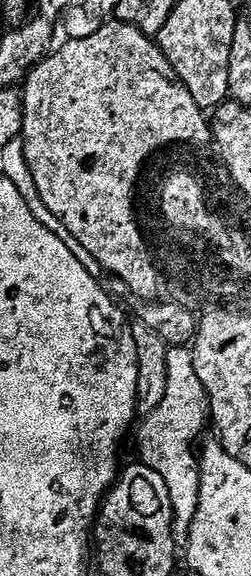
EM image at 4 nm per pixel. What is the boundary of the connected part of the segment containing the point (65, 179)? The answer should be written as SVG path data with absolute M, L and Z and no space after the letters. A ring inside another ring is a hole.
M108 20L93 34L65 39L22 79L22 124L18 143L24 149L22 156L46 208L50 208L50 212L66 224L66 232L98 260L101 271L109 270L111 277L125 282L129 295L141 299L153 289L153 275L128 210L133 171L149 147L164 139L191 137L192 134L203 136L210 132L210 122L202 107L194 104L190 92L176 80L170 60L166 60L155 41L138 28L119 20Z

